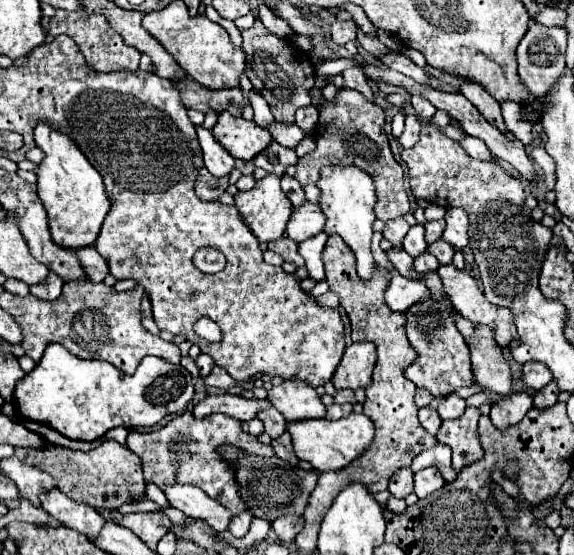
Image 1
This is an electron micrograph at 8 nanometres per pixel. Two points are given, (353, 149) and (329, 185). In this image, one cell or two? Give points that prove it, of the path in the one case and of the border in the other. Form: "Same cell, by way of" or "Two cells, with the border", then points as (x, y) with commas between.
Two cells, with the border (315, 183), (319, 180), (320, 170), (327, 165), (352, 165), (365, 170), (372, 177), (375, 186), (377, 198), (375, 215), (377, 219)

